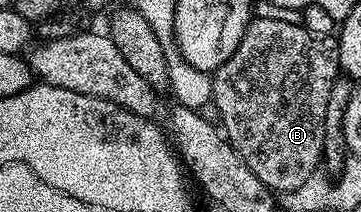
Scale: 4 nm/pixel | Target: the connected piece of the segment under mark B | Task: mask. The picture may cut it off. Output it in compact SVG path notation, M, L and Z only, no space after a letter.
M262 16L259 20L258 17L251 19L250 24L244 30L244 38L240 38L240 46L236 46L232 58L228 58L228 62L224 62L224 66L220 66L212 74L212 104L213 107L218 107L219 117L217 116L217 119L220 121L221 131L225 133L234 149L238 151L240 158L244 158L248 170L252 170L252 174L256 174L256 178L260 178L260 182L264 182L264 186L268 186L271 192L281 194L294 191L298 186L308 181L310 175L319 171L318 163L323 163L324 160L322 142L326 138L326 131L324 130L326 107L330 101L332 86L338 80L339 75L338 42L333 35L314 35L301 23L295 22L293 24L290 20L277 20L274 16Z

